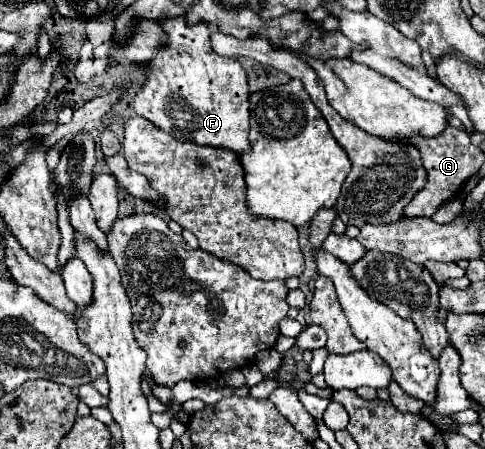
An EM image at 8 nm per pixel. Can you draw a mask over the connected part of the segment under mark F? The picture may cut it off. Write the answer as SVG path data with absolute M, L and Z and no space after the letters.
M170 17L168 21L162 21L162 29L168 35L168 45L156 55L152 63L148 63L148 79L144 87L136 93L134 99L134 111L136 115L152 121L162 131L170 133L172 137L180 141L192 141L198 145L208 147L220 147L220 149L232 149L236 155L246 153L252 149L248 141L250 133L250 105L248 105L248 77L242 65L232 57L216 55L210 49L210 29L206 23L196 23L192 27L186 25L184 17Z

